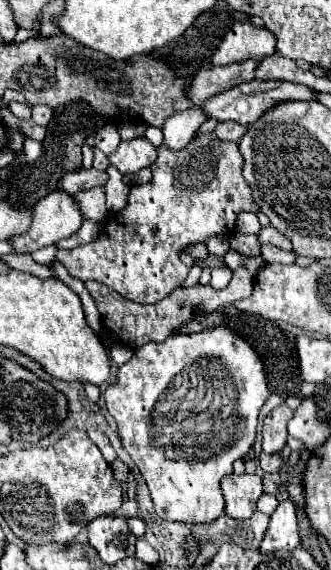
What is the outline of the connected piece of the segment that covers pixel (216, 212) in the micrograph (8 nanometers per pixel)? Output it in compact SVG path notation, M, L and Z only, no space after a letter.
M207 133L205 137L193 137L193 141L181 151L169 151L165 147L157 147L157 151L157 161L151 165L153 179L145 185L131 187L127 205L119 213L113 213L105 219L93 241L69 251L59 249L55 255L55 259L67 267L71 277L81 281L99 281L135 303L157 303L173 289L177 289L181 281L185 281L189 267L183 265L179 255L189 245L197 245L211 235L231 235L239 213L259 211L251 189L241 175L243 157L237 149L237 143L219 141L213 137L213 133Z

